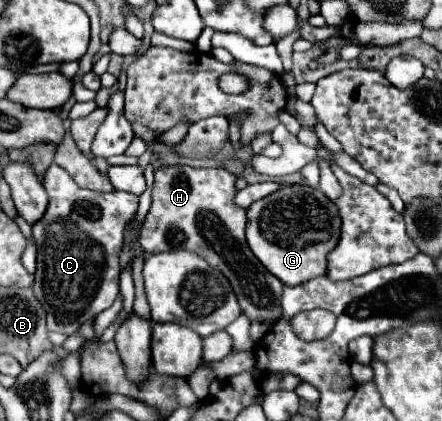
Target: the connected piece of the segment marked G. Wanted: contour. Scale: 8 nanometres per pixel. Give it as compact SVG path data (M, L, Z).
M307 183L287 185L247 209L247 243L253 255L285 285L325 275L327 253L339 241L341 219L335 203Z

